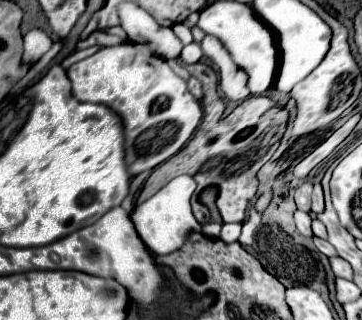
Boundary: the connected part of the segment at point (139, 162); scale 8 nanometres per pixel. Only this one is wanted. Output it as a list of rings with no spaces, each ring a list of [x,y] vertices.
[[[123,43],[105,47],[73,63],[67,69],[67,77],[77,101],[103,103],[123,119],[127,165],[133,175],[153,169],[173,157],[191,139],[203,119],[203,109],[189,93],[187,83],[173,73],[165,59],[153,55],[147,45]]]

